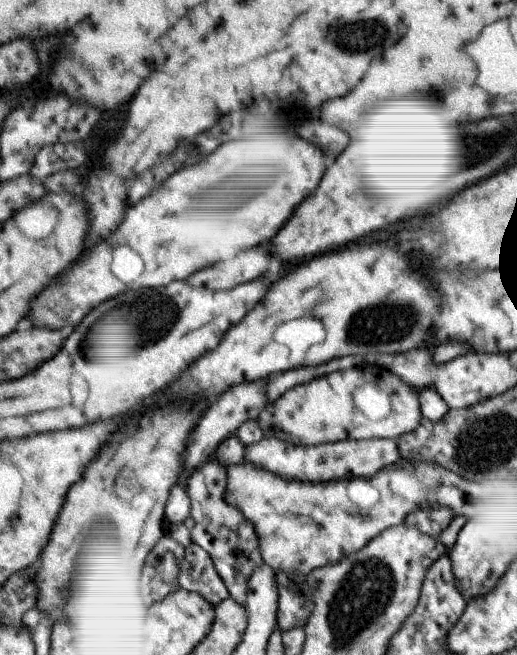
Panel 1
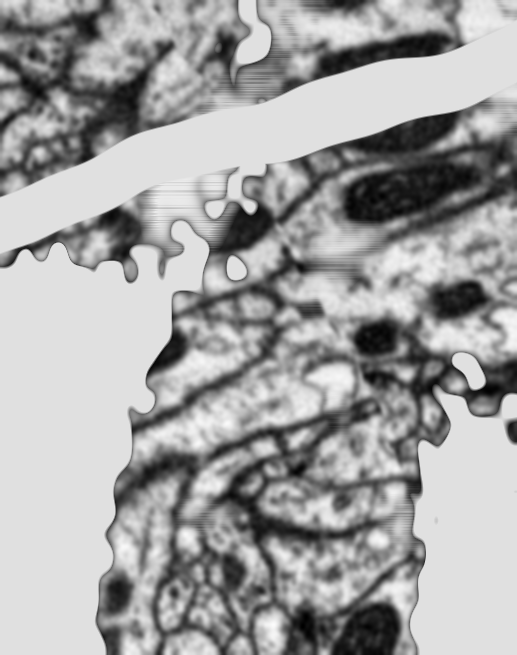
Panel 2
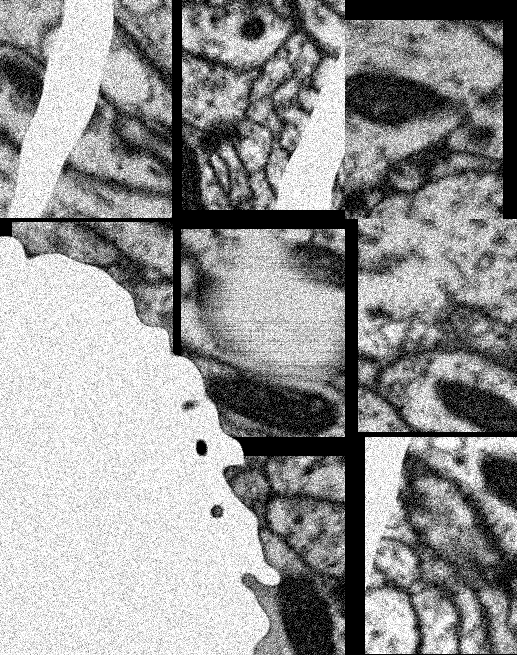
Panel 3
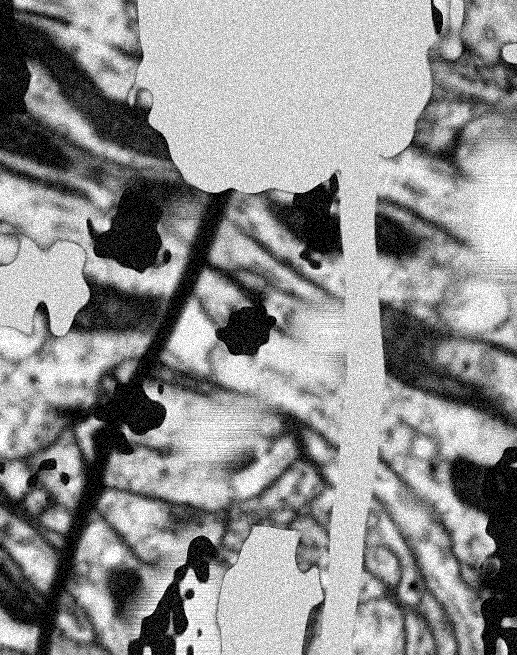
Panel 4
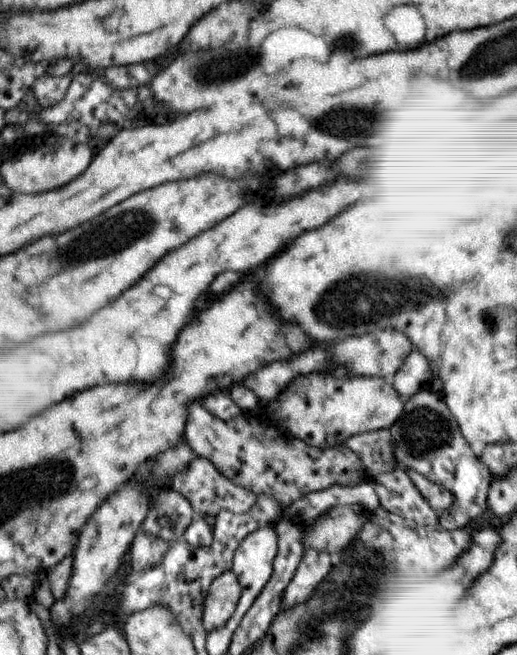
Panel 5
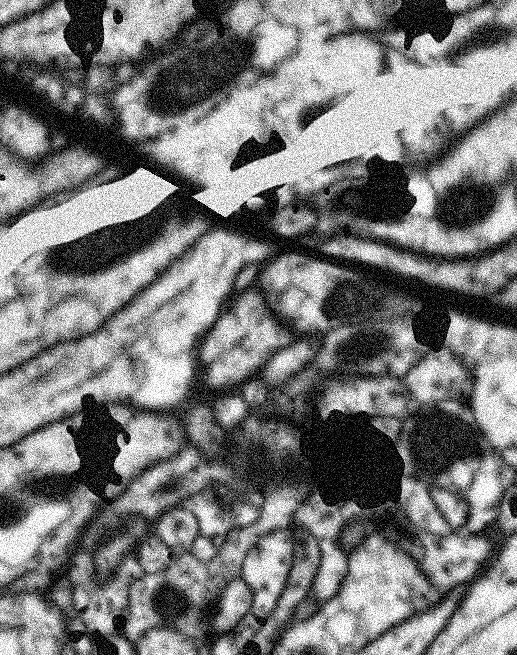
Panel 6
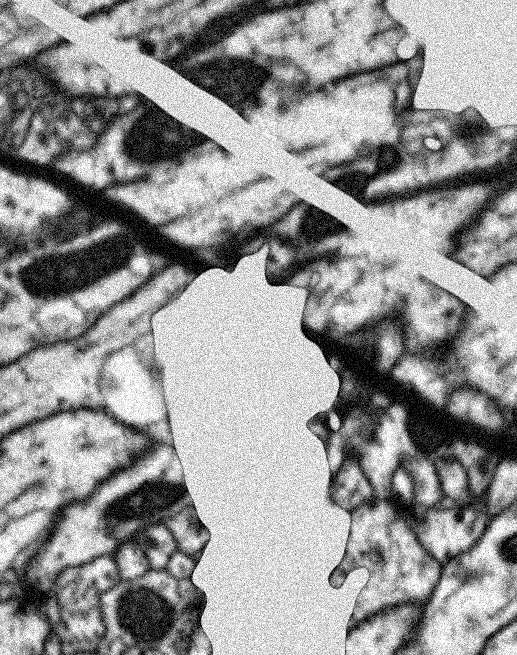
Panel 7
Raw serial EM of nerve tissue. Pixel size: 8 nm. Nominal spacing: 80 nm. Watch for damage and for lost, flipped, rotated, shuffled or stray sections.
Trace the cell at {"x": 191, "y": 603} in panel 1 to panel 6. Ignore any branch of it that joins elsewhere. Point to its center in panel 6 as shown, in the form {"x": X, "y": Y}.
{"x": 168, "y": 654}

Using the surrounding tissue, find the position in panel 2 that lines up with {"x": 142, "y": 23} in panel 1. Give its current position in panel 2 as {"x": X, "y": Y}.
{"x": 151, "y": 16}

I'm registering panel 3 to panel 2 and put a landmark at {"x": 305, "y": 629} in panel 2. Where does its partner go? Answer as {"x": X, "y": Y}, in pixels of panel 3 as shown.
{"x": 221, "y": 141}

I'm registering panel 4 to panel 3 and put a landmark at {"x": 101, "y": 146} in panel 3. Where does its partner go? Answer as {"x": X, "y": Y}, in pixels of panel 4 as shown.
{"x": 438, "y": 374}

